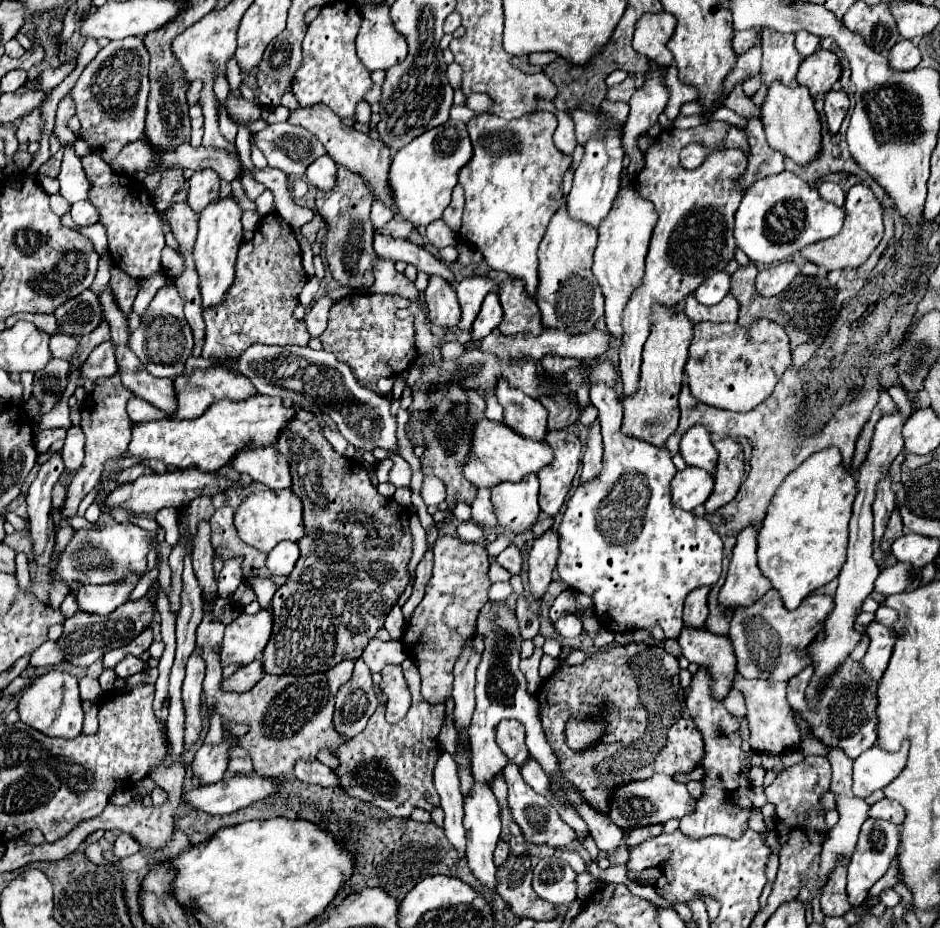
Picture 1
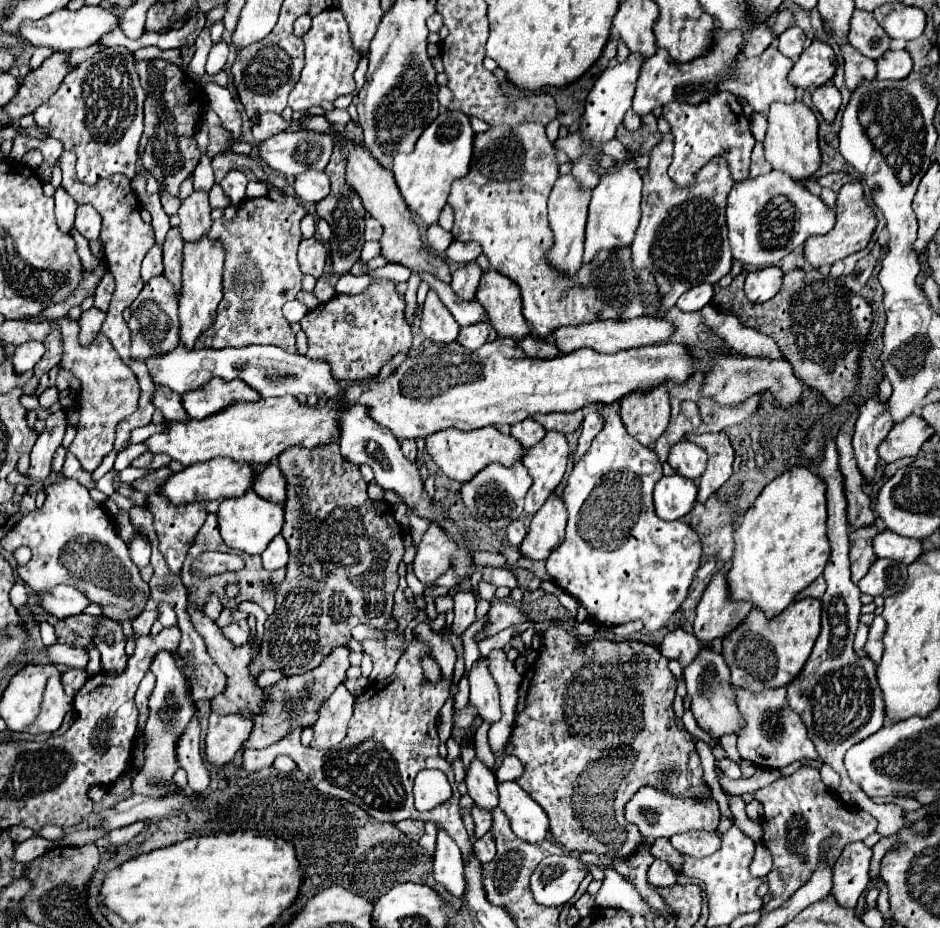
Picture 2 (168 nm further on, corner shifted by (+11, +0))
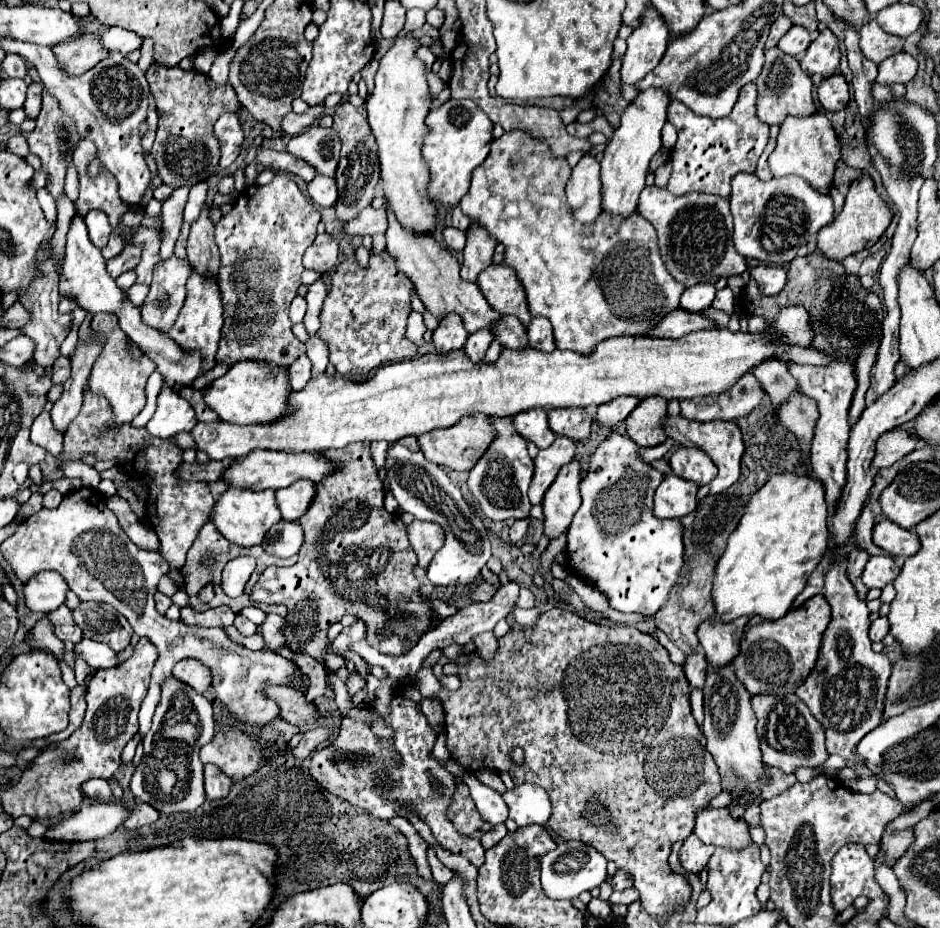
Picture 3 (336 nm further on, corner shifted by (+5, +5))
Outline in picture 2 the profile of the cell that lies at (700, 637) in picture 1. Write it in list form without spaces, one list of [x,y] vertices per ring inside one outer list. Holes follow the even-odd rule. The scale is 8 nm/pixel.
[[[701,649],[697,659],[685,667],[685,685],[691,697],[693,717],[707,735],[715,739],[723,735],[739,735],[745,721],[739,713],[739,707],[735,705],[735,689],[729,679],[729,667],[721,653],[715,653],[713,649]]]

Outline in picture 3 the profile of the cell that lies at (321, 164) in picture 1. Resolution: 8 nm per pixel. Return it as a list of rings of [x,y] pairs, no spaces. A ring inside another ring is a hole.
[[[317,174],[309,184],[307,184],[307,192],[311,196],[311,200],[319,206],[333,206],[337,200],[337,186],[335,186],[335,178],[331,176],[323,176]]]

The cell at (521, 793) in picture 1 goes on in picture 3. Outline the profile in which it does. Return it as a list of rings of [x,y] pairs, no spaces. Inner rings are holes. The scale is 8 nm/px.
[[[519,784],[513,790],[507,790],[503,800],[509,806],[509,818],[513,818],[517,826],[545,826],[551,816],[549,796],[537,784]]]

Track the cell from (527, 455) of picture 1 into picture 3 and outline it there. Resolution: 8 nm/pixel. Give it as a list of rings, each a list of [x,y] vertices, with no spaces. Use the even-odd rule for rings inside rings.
[[[477,414],[477,416],[469,416],[469,420],[461,420],[461,424],[455,424],[453,428],[445,428],[445,430],[431,430],[427,434],[421,434],[419,440],[419,448],[425,454],[425,458],[429,462],[435,462],[439,466],[447,466],[451,470],[459,470],[459,472],[469,472],[477,460],[485,454],[485,450],[491,446],[491,442],[495,440],[495,428],[493,424],[489,424],[491,418],[485,414]]]

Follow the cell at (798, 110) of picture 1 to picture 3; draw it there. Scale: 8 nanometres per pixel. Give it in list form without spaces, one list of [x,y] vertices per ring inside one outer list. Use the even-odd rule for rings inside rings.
[[[811,114],[811,116],[787,116],[785,122],[781,124],[779,136],[777,136],[777,146],[769,156],[769,168],[773,176],[787,176],[795,174],[807,180],[813,188],[821,192],[829,192],[833,172],[835,172],[835,162],[839,160],[839,140],[837,134],[825,114]]]

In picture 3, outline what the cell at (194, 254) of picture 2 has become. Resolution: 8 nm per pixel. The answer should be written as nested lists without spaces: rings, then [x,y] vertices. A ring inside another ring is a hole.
[[[191,268],[191,276],[187,280],[187,298],[175,326],[169,330],[169,336],[185,350],[199,348],[201,356],[205,356],[205,360],[209,360],[209,366],[213,368],[217,344],[221,338],[221,326],[223,326],[223,302],[217,278],[213,274],[201,274],[195,268]]]

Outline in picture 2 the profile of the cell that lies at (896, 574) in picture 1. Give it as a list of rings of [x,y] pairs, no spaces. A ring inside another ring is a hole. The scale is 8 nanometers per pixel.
[[[877,559],[869,573],[859,581],[861,593],[869,595],[883,595],[889,597],[891,593],[899,593],[907,579],[907,565],[901,561],[891,559]]]

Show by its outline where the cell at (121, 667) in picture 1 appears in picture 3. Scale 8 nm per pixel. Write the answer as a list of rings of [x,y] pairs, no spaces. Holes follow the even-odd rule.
[[[81,602],[81,606],[73,612],[73,618],[83,628],[83,636],[105,642],[115,652],[129,646],[133,630],[125,616],[117,614],[113,606],[101,602]]]

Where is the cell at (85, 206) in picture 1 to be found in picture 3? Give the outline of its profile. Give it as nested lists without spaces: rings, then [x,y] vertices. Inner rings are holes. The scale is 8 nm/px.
[[[91,210],[87,216],[85,216],[85,224],[87,224],[87,230],[89,230],[89,236],[93,240],[93,244],[97,248],[103,248],[107,244],[107,238],[111,234],[111,226],[109,226],[109,220],[105,216],[105,212],[101,210]]]

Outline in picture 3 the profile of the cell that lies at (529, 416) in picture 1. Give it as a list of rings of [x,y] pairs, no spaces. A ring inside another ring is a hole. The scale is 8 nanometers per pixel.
[[[533,408],[529,412],[517,414],[513,418],[513,426],[521,436],[533,440],[539,448],[547,448],[555,440],[555,434],[547,422],[547,412],[543,408]]]

